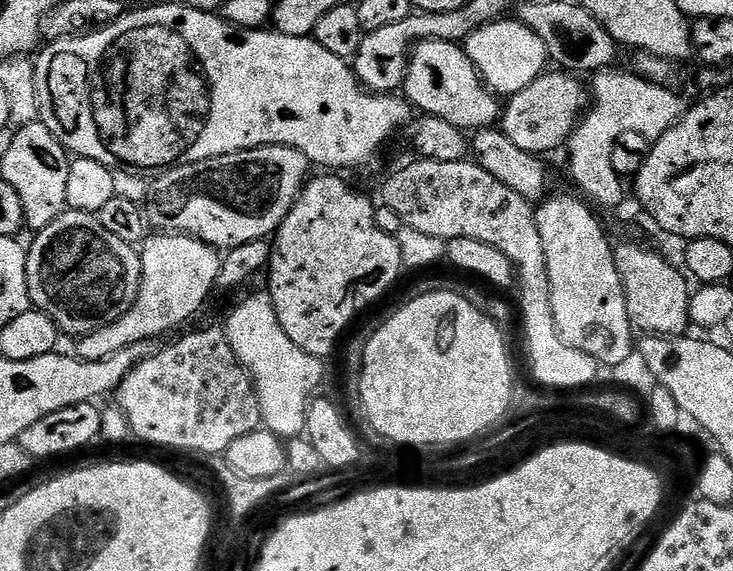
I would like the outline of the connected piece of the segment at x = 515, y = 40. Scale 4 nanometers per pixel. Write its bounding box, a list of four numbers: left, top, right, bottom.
[462,18,550,98]

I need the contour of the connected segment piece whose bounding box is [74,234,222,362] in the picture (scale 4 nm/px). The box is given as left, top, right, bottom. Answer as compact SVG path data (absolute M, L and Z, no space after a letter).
M152 234L143 241L139 254L144 275L136 300L118 322L102 326L75 341L74 352L79 359L108 360L110 354L118 354L118 350L141 344L143 340L155 341L156 336L164 336L167 332L175 333L180 330L175 328L182 327L214 292L222 256L201 240L179 234Z

